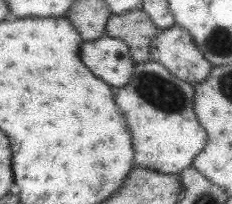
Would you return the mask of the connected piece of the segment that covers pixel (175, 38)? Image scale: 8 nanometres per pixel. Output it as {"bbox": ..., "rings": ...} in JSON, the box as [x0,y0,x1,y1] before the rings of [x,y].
{"bbox":[150,25,212,83],"rings":[[[178,25],[161,29],[150,42],[150,58],[184,82],[200,83],[212,66],[196,48],[186,29]]]}

